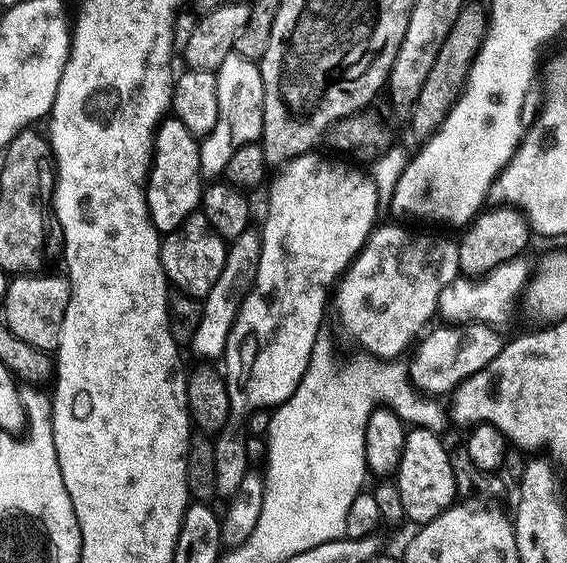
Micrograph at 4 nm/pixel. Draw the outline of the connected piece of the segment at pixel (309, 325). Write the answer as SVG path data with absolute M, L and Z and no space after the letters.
M308 153L288 159L278 168L270 180L267 191L267 220L261 226L263 248L255 283L245 297L233 329L227 338L227 347L221 356L222 370L229 393L229 417L227 423L214 436L213 469L217 473L216 492L230 497L237 493L241 477L249 470L246 441L249 432L247 419L254 411L274 409L285 402L297 389L315 340L320 338L319 326L323 323L323 306L329 303L329 293L323 287L336 282L351 266L352 259L367 243L367 236L375 230L381 206L372 176L359 167L350 167L339 159L326 159L323 155Z

